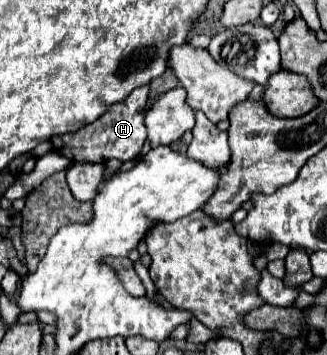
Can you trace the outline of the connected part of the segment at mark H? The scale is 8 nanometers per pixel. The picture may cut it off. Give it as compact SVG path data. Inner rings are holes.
M148 85L138 87L124 101L112 105L108 109L108 113L104 113L98 121L84 125L82 129L78 129L74 133L52 137L52 149L56 153L68 157L70 161L80 161L80 163L84 163L84 161L86 163L102 163L112 157L116 157L120 161L134 159L140 153L142 143L146 139L144 109L146 109L146 101L148 101L148 91L150 91Z

